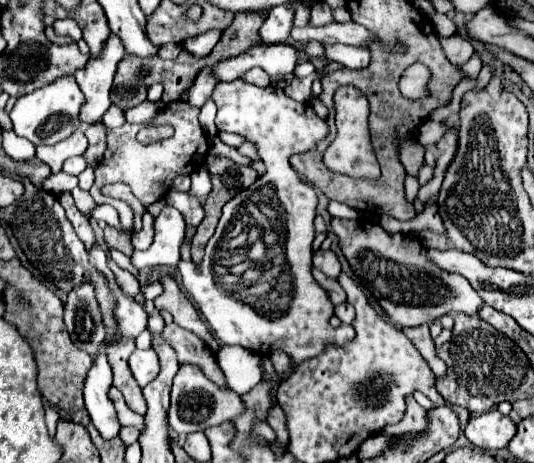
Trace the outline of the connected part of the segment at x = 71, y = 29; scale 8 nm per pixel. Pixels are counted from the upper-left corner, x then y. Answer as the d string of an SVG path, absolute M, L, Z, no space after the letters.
M72 18L56 20L56 22L54 22L54 28L56 28L58 34L66 34L66 36L70 36L74 42L78 42L78 40L82 38L82 30L78 28L76 20L72 20Z

